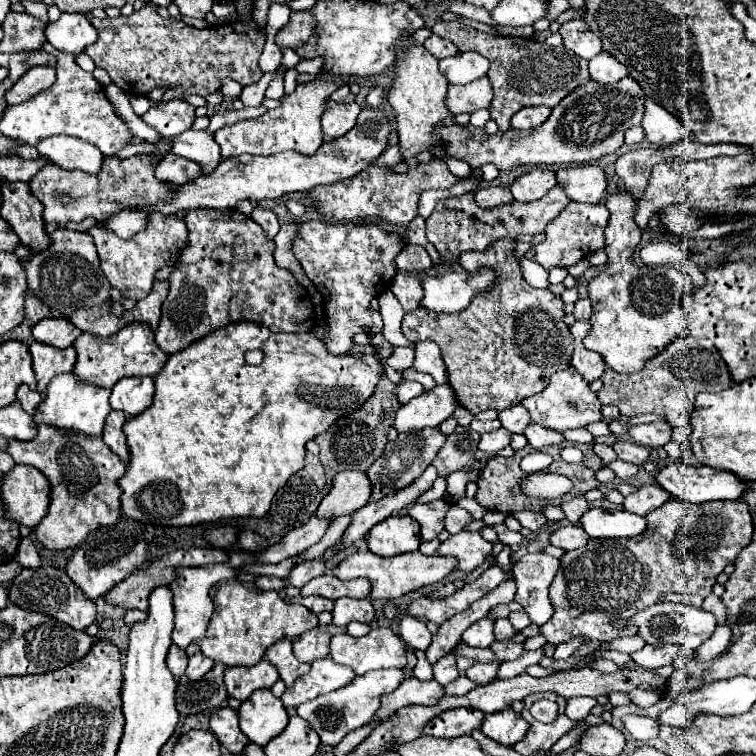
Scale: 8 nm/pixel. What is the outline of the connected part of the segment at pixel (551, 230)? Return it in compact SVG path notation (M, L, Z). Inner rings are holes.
M570 203L554 221L546 225L546 241L540 245L534 245L530 251L526 251L524 257L530 261L540 263L546 271L554 267L570 267L578 263L582 257L594 253L596 249L604 247L604 227L608 223L608 209L602 203L588 205L588 203Z

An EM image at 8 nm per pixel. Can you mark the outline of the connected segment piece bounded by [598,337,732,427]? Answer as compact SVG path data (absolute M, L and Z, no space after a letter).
M678 337L660 355L650 359L646 367L638 373L622 375L606 369L602 377L604 387L598 391L602 405L616 405L622 415L634 417L642 413L658 413L668 419L672 427L688 425L694 411L694 399L700 391L722 391L732 385L726 363L722 361L718 349L708 339Z

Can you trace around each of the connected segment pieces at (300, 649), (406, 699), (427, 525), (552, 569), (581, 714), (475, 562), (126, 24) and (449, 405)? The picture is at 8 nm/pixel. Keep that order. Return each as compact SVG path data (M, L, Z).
M326 625L326 627L318 627L318 629L312 629L308 633L304 633L300 639L294 641L294 655L298 661L302 663L314 663L316 659L324 659L328 657L330 649L330 639L340 633L340 629L336 625Z
M408 677L408 679L402 681L402 685L394 693L386 693L386 697L382 697L382 705L380 705L378 713L374 715L374 721L370 721L368 725L388 721L386 717L392 717L394 711L398 711L398 709L402 709L406 705L434 705L442 695L444 695L444 687L438 685L434 679L432 681L418 681L416 677Z
M438 499L430 503L414 503L410 517L420 523L420 541L432 541L444 529L444 515L450 509L450 501Z
M528 553L514 563L514 579L518 585L514 599L524 607L536 625L544 625L552 617L548 589L556 571L558 559L546 553Z
M572 697L572 699L568 699L566 715L574 721L582 721L594 705L596 705L596 699L592 699L592 697Z
M460 531L446 539L438 547L438 555L450 555L458 559L458 569L474 571L478 565L484 563L484 557L492 551L492 543L482 539L480 533Z
M148 3L130 17L92 19L98 39L84 50L96 67L108 71L114 85L128 95L148 95L152 89L171 87L162 95L162 101L180 99L186 95L206 97L220 91L220 81L230 77L242 87L256 83L262 77L258 57L266 43L266 31L246 17L234 23L212 25L206 29L188 27L176 19L164 19L156 13L156 5Z
M436 385L430 393L422 393L396 411L394 427L398 433L416 433L426 427L438 427L452 417L456 397L450 385Z

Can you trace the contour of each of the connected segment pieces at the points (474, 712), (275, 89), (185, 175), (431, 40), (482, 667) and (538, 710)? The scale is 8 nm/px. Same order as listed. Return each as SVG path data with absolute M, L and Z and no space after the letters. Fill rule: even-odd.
M466 707L450 709L450 711L434 717L424 727L424 735L446 737L446 739L470 735L474 729L478 729L482 725L482 717L484 717L484 713L478 709L466 709Z
M282 69L276 71L276 77L270 81L270 85L266 89L268 99L280 99L284 95L284 73L286 71L282 71Z
M170 153L162 159L156 173L158 173L156 177L162 181L170 181L174 185L184 185L186 181L194 181L200 175L200 169L196 167L196 163Z
M430 35L424 43L424 47L436 57L436 59L444 59L444 57L452 57L458 53L458 47L450 41L450 39L442 39L438 35Z
M490 661L490 663L474 663L474 665L466 671L466 675L468 675L472 681L476 681L478 685L486 685L486 683L490 683L490 681L496 679L498 667L500 667L498 661Z
M540 699L532 705L532 717L542 723L552 723L558 715L558 705L548 699Z

